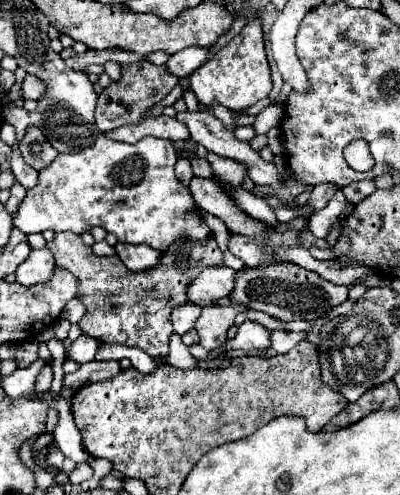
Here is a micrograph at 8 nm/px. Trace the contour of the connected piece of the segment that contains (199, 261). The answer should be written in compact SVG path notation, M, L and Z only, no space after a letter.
M58 232L52 242L48 242L56 258L56 266L70 270L74 276L78 272L86 272L80 276L80 298L88 306L82 316L82 328L86 334L108 342L108 344L124 344L142 348L150 356L168 354L168 340L172 334L170 310L176 304L184 304L186 284L198 276L198 272L206 266L222 266L222 252L214 240L204 244L202 248L190 248L190 244L174 244L170 252L164 254L162 264L158 268L150 268L150 272L138 274L130 272L118 256L100 258L92 254L90 246L84 246L78 234L74 232Z

